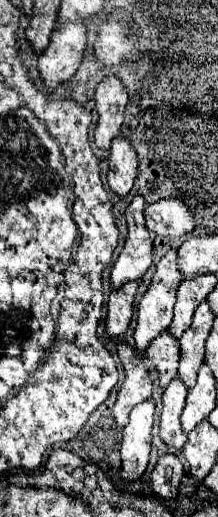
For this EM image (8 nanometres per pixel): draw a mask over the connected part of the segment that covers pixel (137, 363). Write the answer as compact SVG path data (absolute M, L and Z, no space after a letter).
M117 342L117 354L123 362L123 370L125 370L125 382L117 394L117 402L113 408L113 416L117 420L117 426L125 426L127 424L127 416L131 412L133 406L137 406L139 402L151 398L153 392L153 382L149 378L149 370L143 362L143 356L131 348L125 342Z

